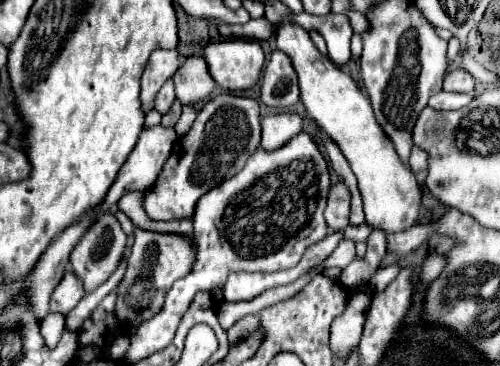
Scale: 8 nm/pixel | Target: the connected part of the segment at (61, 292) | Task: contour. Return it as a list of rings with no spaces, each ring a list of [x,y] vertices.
[[[66,271],[50,297],[50,311],[58,311],[66,315],[72,307],[76,307],[82,295],[84,295],[84,287],[80,285],[80,279],[72,271]]]

